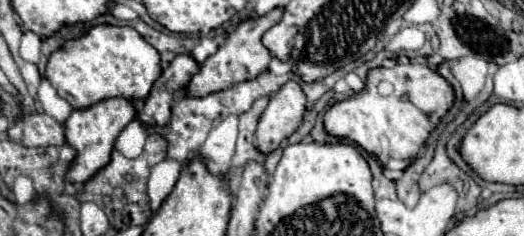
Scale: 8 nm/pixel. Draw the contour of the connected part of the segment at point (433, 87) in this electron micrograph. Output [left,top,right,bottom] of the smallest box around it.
[325,61,455,163]

